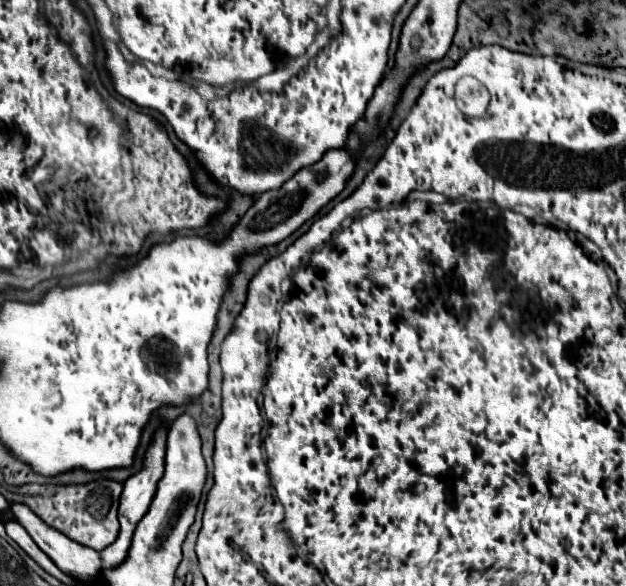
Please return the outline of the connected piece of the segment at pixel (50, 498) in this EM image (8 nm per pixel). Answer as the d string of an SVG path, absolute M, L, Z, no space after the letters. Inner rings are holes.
M104 478L92 480L88 484L38 486L38 494L28 494L28 506L32 506L32 510L46 524L54 526L74 542L94 550L104 550L118 538L120 532L118 502L120 502L120 482L106 482Z

